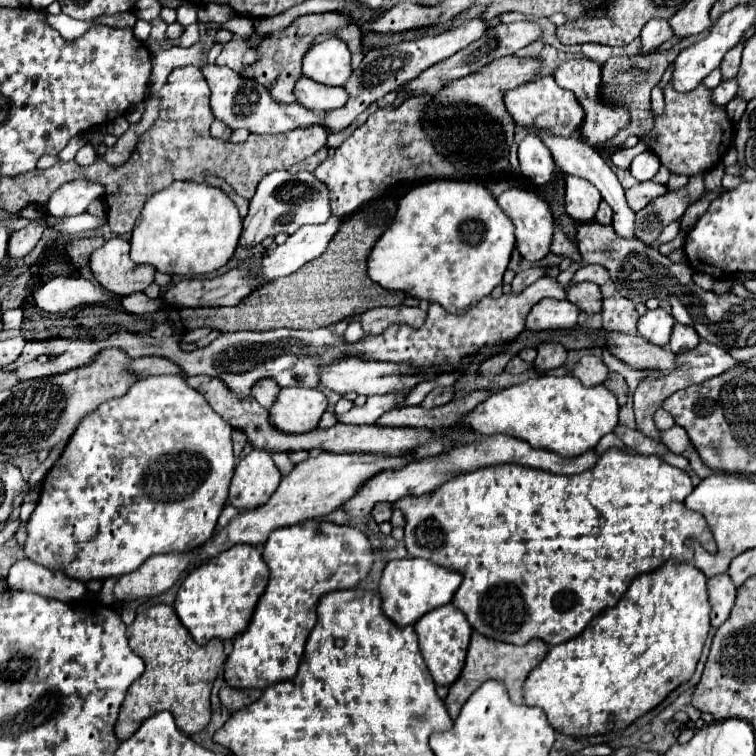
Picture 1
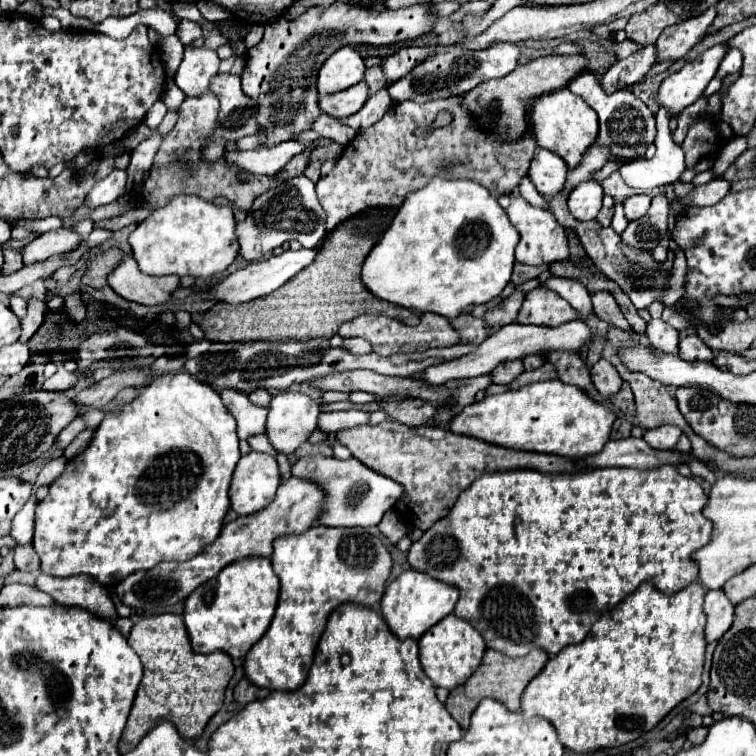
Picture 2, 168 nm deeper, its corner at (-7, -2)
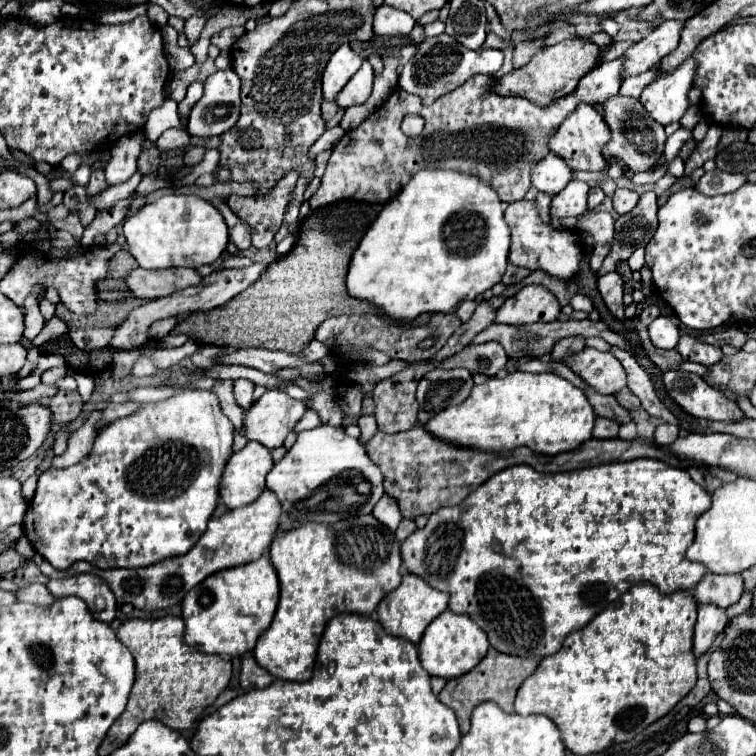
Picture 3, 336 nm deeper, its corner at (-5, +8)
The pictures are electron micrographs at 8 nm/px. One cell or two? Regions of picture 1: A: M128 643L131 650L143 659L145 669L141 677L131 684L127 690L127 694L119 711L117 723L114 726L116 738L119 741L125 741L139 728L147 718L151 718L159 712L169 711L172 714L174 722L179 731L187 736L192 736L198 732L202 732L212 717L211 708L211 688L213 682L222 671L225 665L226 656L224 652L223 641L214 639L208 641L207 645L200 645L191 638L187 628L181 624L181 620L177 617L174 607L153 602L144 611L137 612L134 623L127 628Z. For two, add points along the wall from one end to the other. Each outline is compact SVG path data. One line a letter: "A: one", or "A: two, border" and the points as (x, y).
A: one

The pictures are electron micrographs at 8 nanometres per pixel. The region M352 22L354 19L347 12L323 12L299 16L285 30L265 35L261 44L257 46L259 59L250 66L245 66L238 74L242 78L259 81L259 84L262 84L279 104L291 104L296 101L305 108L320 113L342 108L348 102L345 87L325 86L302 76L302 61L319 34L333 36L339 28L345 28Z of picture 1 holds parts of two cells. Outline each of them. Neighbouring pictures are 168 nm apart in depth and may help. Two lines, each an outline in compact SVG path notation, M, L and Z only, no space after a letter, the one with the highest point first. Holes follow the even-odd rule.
M323 12L320 14L299 16L285 30L271 32L271 34L265 35L261 40L261 44L257 46L259 59L250 66L245 66L244 70L241 70L238 74L242 78L259 81L259 84L265 87L277 103L295 103L296 96L294 94L294 88L299 81L299 77L302 77L303 57L313 47L317 36L319 34L333 36L339 28L345 28L345 26L352 22L354 22L354 19L347 12Z
M305 76L299 77L294 88L296 102L315 112L326 113L342 108L348 102L345 87L325 86Z

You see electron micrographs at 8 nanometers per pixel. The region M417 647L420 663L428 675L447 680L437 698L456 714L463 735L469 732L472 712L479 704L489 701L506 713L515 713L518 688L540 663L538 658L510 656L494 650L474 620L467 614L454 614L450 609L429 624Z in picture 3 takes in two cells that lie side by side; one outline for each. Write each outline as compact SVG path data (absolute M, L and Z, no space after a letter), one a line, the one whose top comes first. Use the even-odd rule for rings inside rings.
M447 609L429 624L417 647L420 663L428 675L451 680L473 670L487 655L490 644L486 633L467 614L454 614Z
M489 647L487 655L473 670L459 678L447 680L437 698L456 714L460 732L465 735L471 727L472 712L479 704L489 701L500 706L506 713L515 713L514 703L518 688L535 672L538 663L538 658L510 656Z

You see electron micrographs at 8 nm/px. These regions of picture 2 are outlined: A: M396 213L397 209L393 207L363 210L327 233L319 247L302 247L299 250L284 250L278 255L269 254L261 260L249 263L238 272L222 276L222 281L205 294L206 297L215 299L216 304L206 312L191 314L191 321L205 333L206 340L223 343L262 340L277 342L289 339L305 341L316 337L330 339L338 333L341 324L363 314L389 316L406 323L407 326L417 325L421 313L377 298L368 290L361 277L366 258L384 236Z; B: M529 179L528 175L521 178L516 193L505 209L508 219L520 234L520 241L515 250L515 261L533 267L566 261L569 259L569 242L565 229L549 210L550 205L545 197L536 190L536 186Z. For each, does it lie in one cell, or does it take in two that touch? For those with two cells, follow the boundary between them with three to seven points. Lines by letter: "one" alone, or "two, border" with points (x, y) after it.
A: two, border (319, 247), (316, 258), (310, 265), (271, 293), (239, 303), (217, 301)
B: two, border (516, 193), (521, 195), (531, 205), (548, 209)

